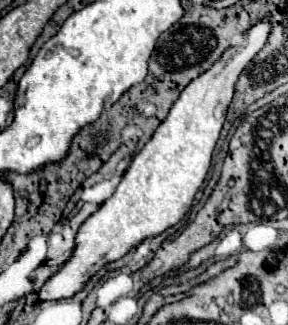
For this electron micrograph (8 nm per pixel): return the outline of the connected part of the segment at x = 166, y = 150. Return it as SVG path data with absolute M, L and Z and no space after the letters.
M258 22L246 32L242 46L232 46L200 78L192 80L170 108L166 120L158 126L148 144L134 156L124 172L116 192L94 212L78 230L72 256L58 268L54 276L38 290L38 302L72 298L86 282L106 264L120 260L140 242L162 234L178 224L192 206L198 188L204 184L214 146L220 138L226 110L234 96L234 84L246 64L260 52L270 34L270 22Z

